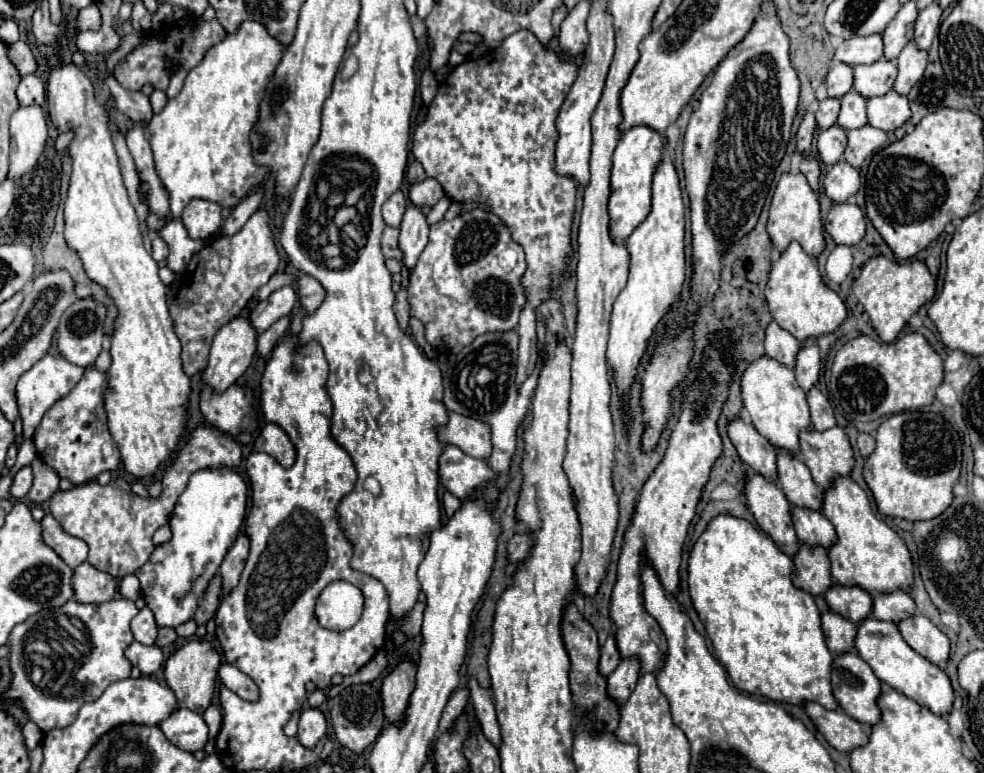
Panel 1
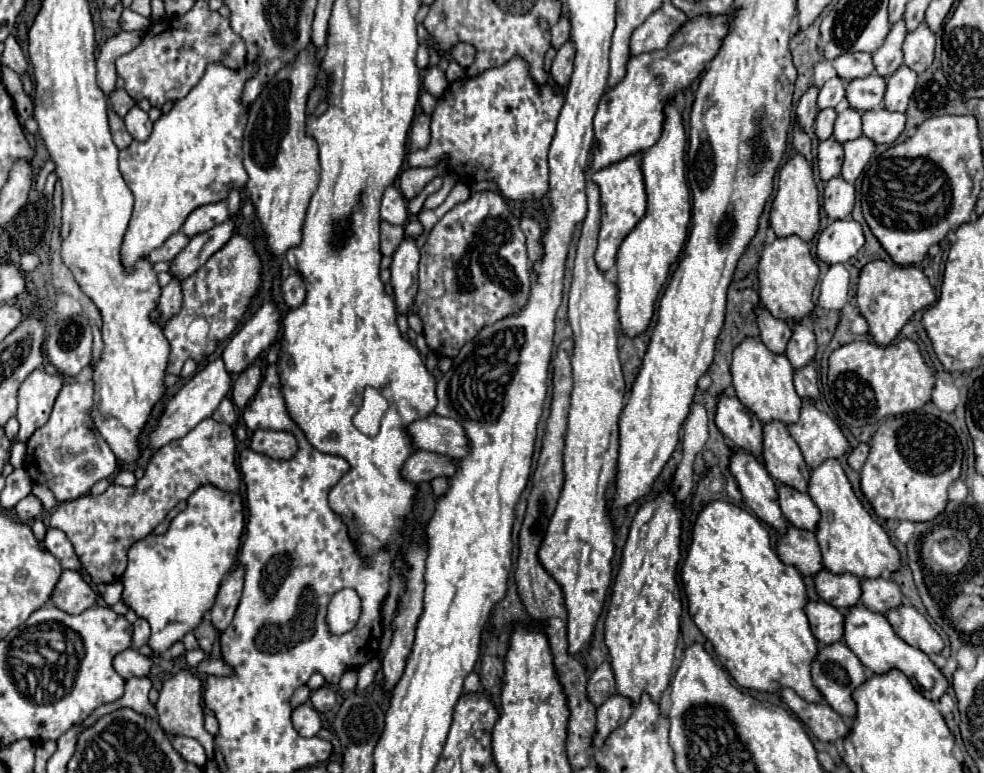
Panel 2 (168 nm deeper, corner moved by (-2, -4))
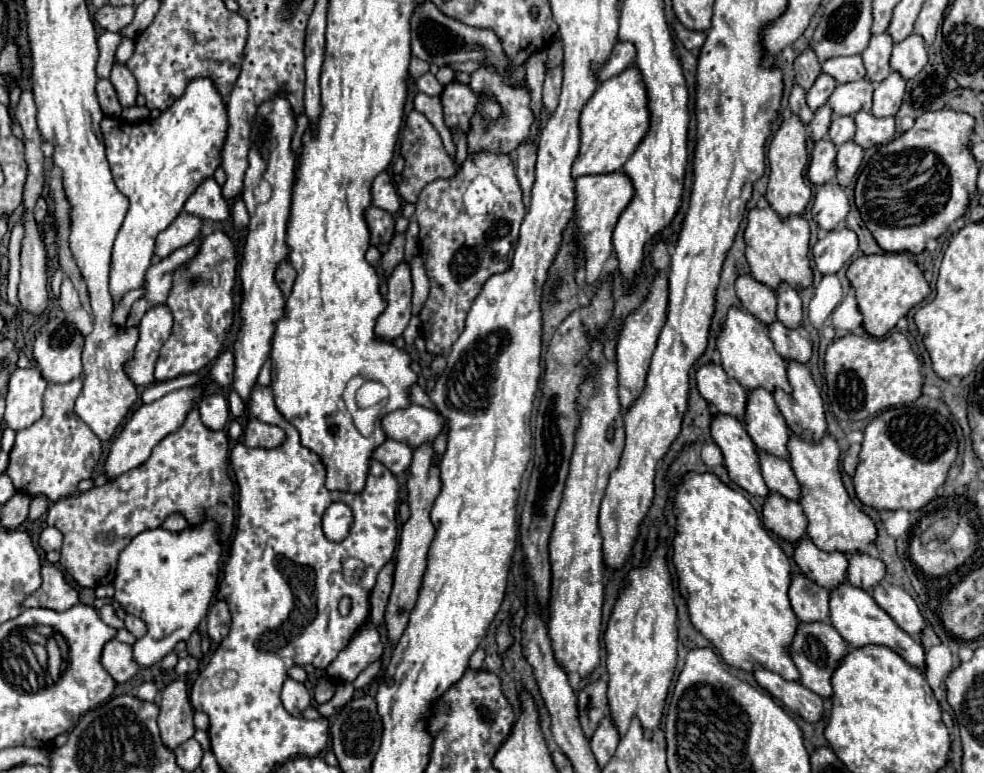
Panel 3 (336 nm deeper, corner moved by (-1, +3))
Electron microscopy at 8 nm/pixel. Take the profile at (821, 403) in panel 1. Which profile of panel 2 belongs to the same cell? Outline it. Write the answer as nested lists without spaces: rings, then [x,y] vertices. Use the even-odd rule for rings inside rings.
[[[807,364],[799,370],[795,370],[793,382],[795,382],[795,390],[799,396],[809,396],[809,398],[817,400],[819,390],[817,390],[817,372],[815,372],[813,364]]]

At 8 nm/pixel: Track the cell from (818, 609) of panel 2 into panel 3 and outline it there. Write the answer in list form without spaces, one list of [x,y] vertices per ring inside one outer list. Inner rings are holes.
[[[794,575],[790,585],[790,603],[794,613],[802,623],[808,621],[826,621],[830,617],[828,613],[828,601],[830,591],[816,585],[812,579],[804,575]]]

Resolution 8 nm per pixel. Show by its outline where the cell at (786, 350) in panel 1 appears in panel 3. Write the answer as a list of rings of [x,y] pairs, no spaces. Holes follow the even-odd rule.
[[[744,275],[736,281],[736,295],[740,297],[746,311],[764,325],[768,325],[768,321],[776,321],[776,293],[770,287],[758,283],[750,275]]]

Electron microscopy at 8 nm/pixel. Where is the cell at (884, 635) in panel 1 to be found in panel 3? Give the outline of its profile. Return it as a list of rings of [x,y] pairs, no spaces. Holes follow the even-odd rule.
[[[842,583],[830,593],[830,621],[836,627],[836,631],[842,635],[842,639],[854,647],[860,649],[860,645],[888,645],[890,649],[896,649],[904,661],[910,665],[916,665],[916,669],[924,671],[924,647],[912,639],[908,633],[904,633],[890,617],[872,601],[872,595],[860,587],[854,587],[850,583]]]

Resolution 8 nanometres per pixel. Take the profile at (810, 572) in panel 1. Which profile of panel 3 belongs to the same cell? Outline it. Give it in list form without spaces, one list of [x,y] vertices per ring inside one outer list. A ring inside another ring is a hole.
[[[770,493],[764,501],[764,527],[774,535],[798,543],[806,535],[808,521],[804,521],[804,511],[800,503],[788,501],[778,493]]]

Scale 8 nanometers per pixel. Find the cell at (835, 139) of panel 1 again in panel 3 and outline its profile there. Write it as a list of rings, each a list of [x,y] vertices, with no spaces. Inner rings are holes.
[[[822,139],[814,145],[808,179],[814,185],[822,185],[832,181],[834,177],[836,177],[836,145],[832,145],[830,139]]]

